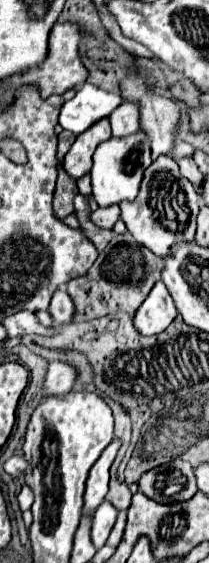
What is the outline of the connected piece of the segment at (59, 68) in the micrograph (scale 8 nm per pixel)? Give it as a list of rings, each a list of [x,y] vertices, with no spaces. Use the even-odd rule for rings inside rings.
[[[56,23],[50,31],[48,59],[44,61],[44,65],[40,65],[38,69],[32,69],[24,75],[18,75],[18,77],[26,77],[26,83],[38,85],[40,93],[44,93],[46,97],[52,93],[62,95],[68,89],[72,89],[80,83],[86,83],[88,71],[84,69],[84,63],[80,57],[80,39],[82,39],[82,33],[80,33],[80,27],[76,27],[76,23]]]

